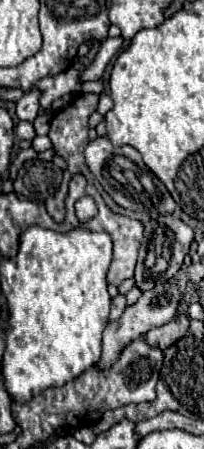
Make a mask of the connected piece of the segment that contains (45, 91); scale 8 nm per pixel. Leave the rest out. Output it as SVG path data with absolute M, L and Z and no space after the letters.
M70 68L58 76L42 78L34 88L42 90L42 98L40 98L42 110L46 114L52 114L52 102L66 96L66 94L78 92L78 86L80 86L80 72L76 68Z

